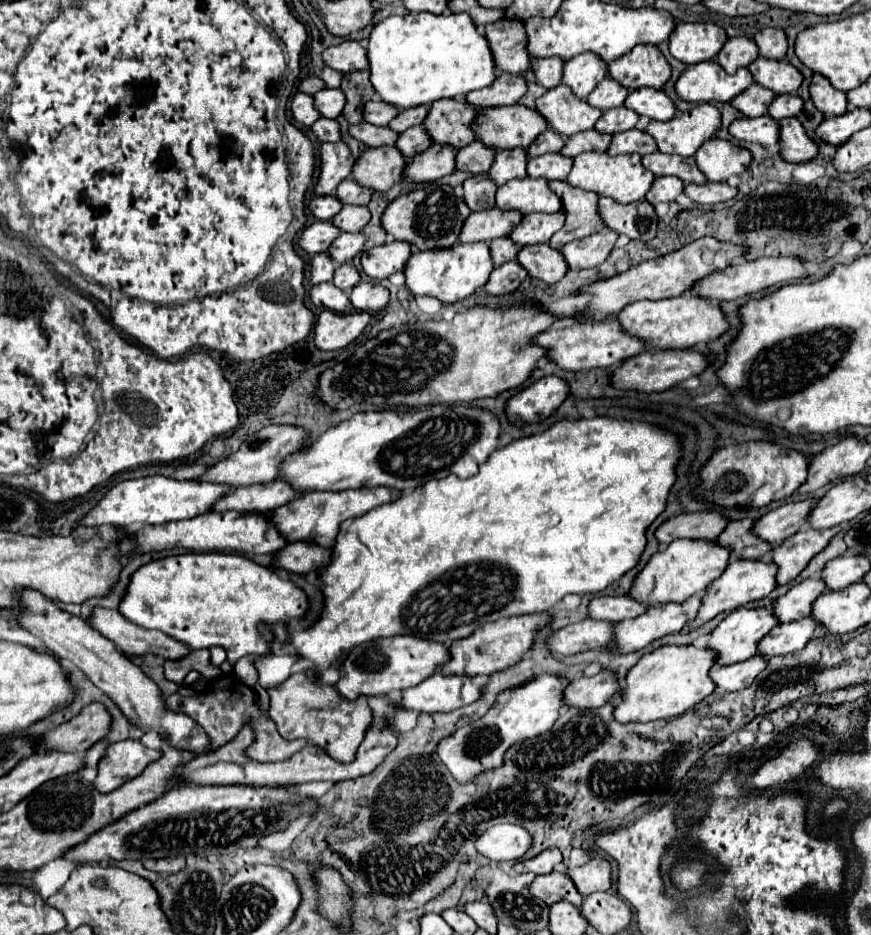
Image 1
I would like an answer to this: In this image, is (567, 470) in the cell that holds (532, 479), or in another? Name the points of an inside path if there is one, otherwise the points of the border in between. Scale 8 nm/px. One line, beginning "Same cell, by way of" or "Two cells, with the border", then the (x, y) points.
Same cell, by way of (534, 482), (567, 483)

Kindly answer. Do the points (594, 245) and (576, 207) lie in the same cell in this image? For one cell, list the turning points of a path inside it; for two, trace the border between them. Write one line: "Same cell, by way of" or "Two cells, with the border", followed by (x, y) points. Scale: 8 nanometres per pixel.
Two cells, with the border (561, 250), (562, 247), (566, 246), (566, 243), (607, 231), (607, 228)

